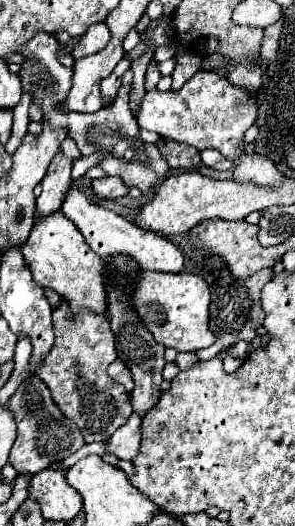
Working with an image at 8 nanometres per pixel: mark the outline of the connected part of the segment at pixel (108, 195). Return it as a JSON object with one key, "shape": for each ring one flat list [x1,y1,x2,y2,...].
{"shape":[[105,177,105,179,91,179,91,187,93,191,101,197,101,199,117,199,127,195,129,187,123,187,121,179,117,177]]}

